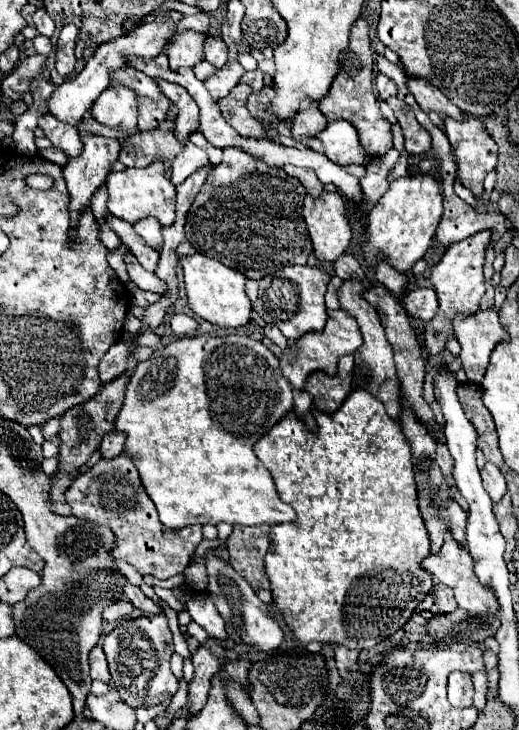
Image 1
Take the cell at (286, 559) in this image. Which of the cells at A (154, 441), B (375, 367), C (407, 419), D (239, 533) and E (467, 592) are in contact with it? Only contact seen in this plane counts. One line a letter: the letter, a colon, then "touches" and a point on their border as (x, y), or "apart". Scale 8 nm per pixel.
A: touches (271, 475)
B: touches (380, 401)
C: touches (416, 486)
D: touches (264, 559)
E: touches (427, 569)

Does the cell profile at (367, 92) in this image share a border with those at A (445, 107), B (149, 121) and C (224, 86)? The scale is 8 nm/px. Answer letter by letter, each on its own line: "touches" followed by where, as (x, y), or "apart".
A: apart
B: apart
C: apart

